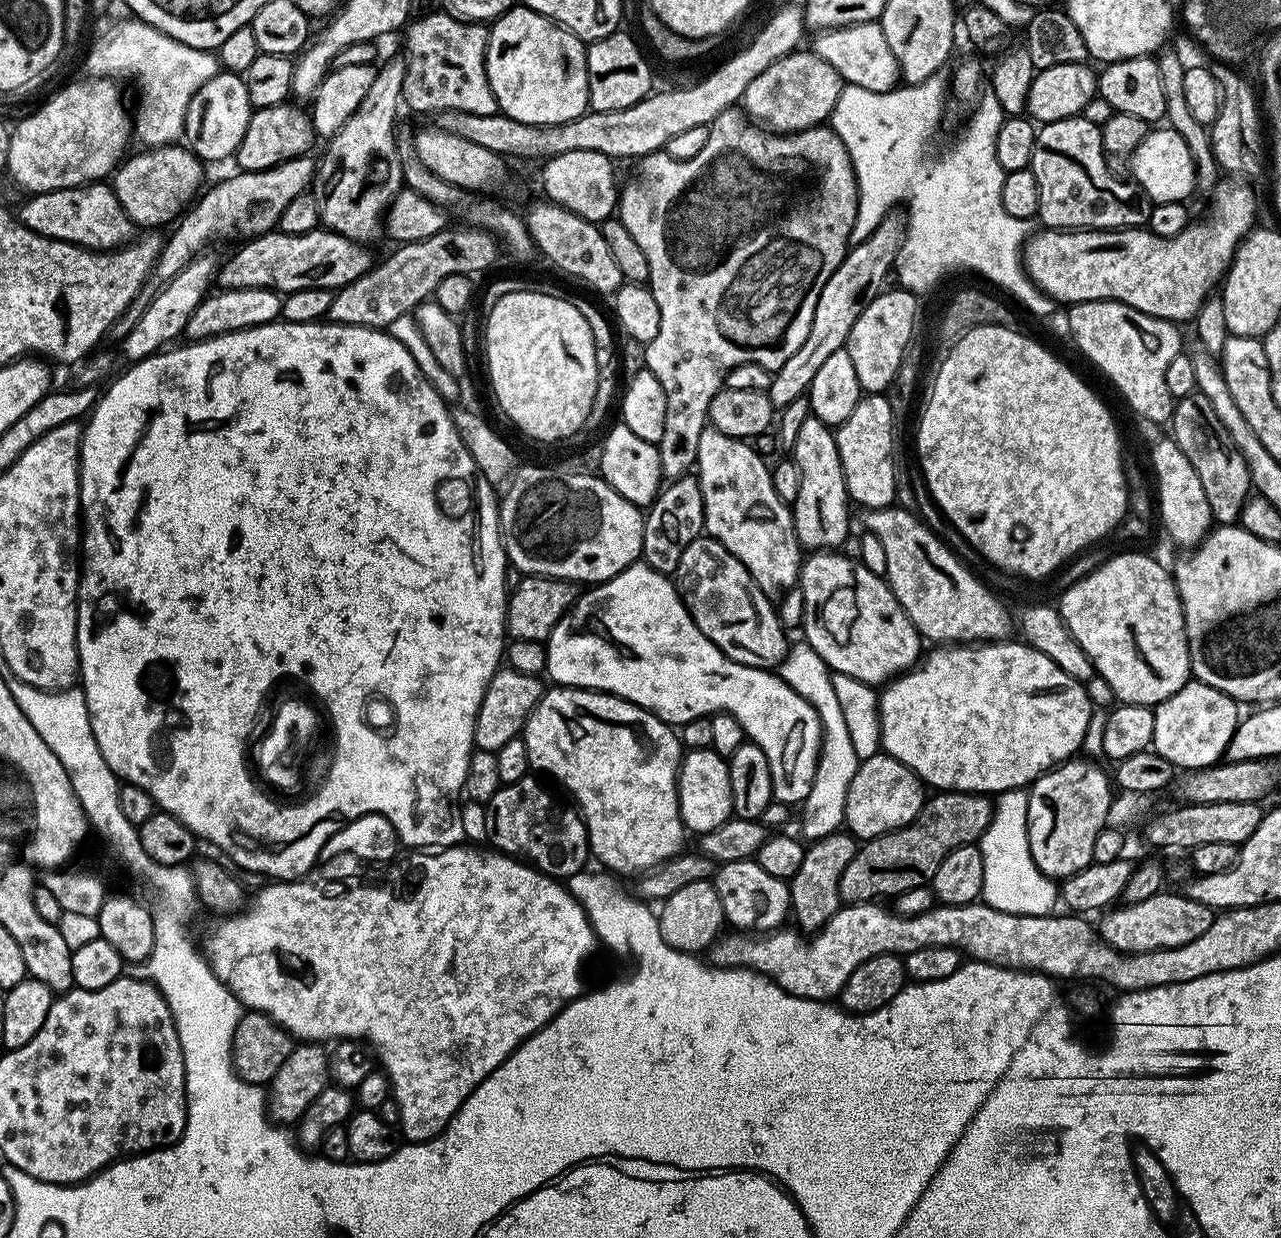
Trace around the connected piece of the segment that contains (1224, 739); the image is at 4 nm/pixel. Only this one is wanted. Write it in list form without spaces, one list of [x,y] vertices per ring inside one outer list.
[[[1191,679],[1170,698],[1155,705],[1151,749],[1177,769],[1196,771],[1212,767],[1227,751],[1240,721],[1239,703],[1212,686]]]

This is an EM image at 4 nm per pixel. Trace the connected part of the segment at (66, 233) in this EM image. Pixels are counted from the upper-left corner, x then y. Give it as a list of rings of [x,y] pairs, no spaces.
[[[93,182],[80,184],[77,188],[38,192],[27,199],[18,211],[20,223],[52,240],[64,240],[68,244],[79,244],[81,248],[93,250],[115,250],[133,239],[132,219],[124,213],[107,183]]]

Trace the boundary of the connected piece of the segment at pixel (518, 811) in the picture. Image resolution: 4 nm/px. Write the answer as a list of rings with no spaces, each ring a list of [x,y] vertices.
[[[529,774],[524,776],[518,782],[513,784],[505,784],[494,794],[494,798],[490,798],[487,802],[486,807],[483,809],[484,812],[484,832],[488,835],[488,840],[493,849],[499,850],[507,855],[515,856],[519,858],[523,863],[532,865],[539,872],[544,873],[545,876],[551,876],[553,878],[567,878],[578,874],[579,872],[585,871],[589,867],[588,860],[590,861],[590,849],[588,847],[588,826],[584,823],[584,817],[577,805],[573,803],[567,795],[559,796],[556,792],[551,792],[546,785],[540,780],[535,780],[535,775]]]

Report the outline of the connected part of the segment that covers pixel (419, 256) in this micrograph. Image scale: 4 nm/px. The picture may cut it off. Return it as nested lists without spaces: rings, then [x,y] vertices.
[[[452,226],[445,227],[443,232],[434,234],[430,238],[425,240],[419,240],[413,244],[400,244],[397,247],[397,252],[392,252],[384,261],[373,263],[372,269],[366,274],[362,274],[362,278],[358,278],[354,282],[350,282],[346,286],[335,289],[332,301],[330,302],[330,310],[327,314],[327,319],[334,324],[349,324],[350,326],[358,326],[359,328],[379,328],[386,330],[390,326],[390,322],[394,322],[394,318],[402,318],[403,316],[412,314],[419,304],[427,301],[429,297],[435,293],[438,282],[442,282],[442,278],[450,278],[450,274],[462,274],[463,276],[472,276],[477,274],[476,272],[484,272],[492,263],[496,260],[496,248],[498,252],[498,241],[496,237],[489,234],[489,232],[483,232],[480,228],[474,228],[471,226],[459,226],[460,228],[452,228]]]

